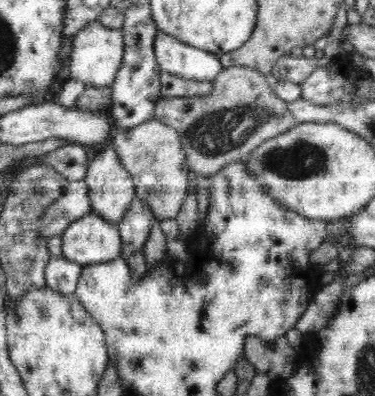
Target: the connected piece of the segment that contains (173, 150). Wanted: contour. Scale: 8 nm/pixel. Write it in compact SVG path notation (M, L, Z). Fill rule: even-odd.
M154 117L116 134L112 143L123 166L132 176L136 197L150 207L158 222L165 218L176 218L184 196L191 191L188 183L190 169L176 129Z

